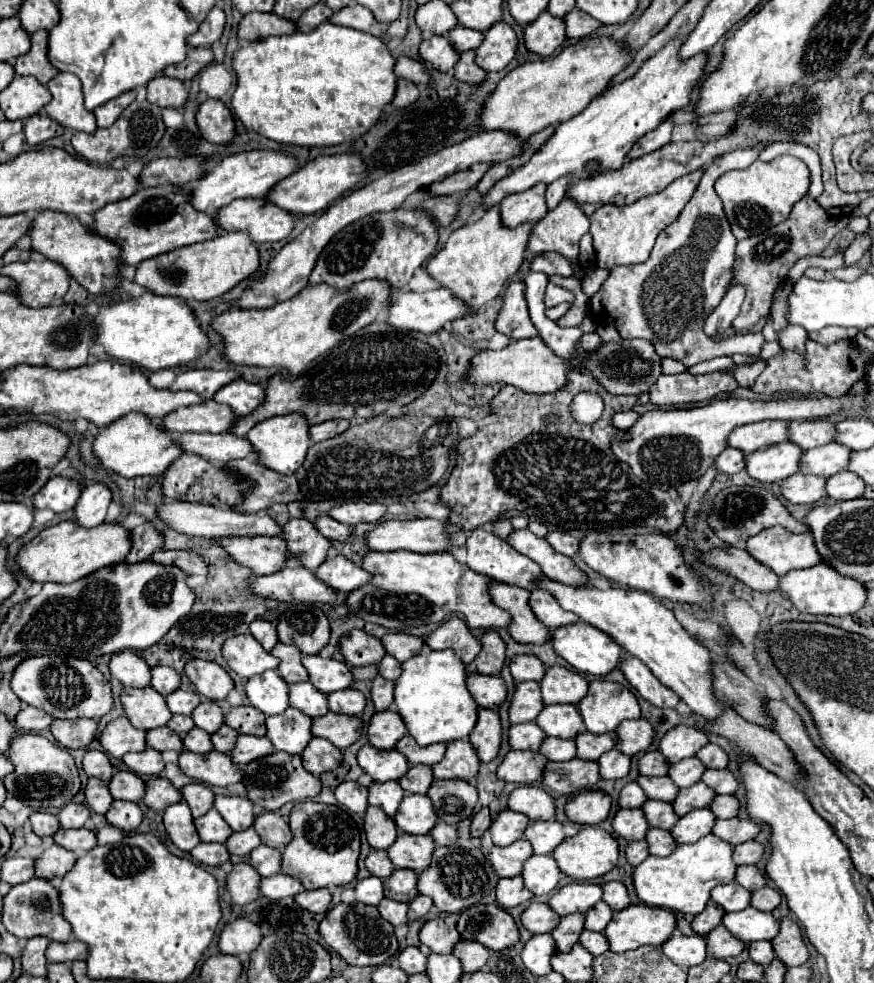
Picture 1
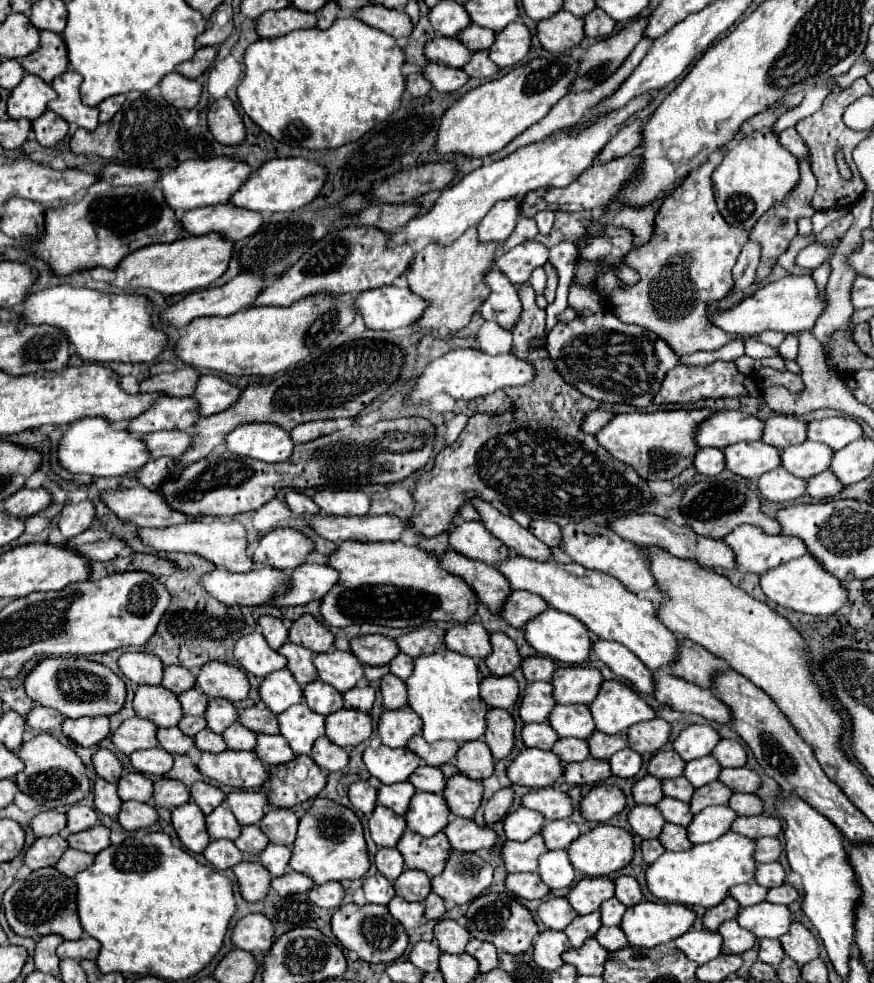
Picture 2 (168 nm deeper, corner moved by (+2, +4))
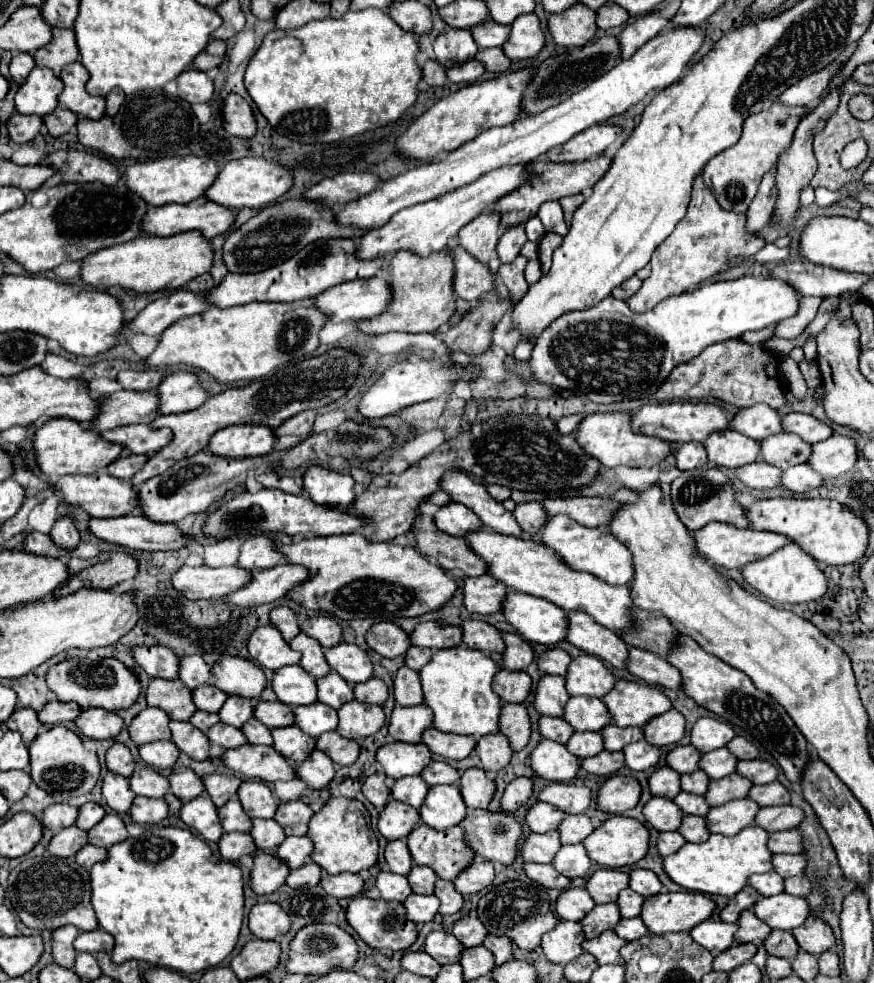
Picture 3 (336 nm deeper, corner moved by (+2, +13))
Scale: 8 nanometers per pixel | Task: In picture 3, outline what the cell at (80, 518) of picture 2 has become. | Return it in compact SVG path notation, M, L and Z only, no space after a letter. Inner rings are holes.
M64 515L56 521L56 525L50 531L50 537L58 547L66 547L66 549L74 549L80 543L78 527L70 515Z

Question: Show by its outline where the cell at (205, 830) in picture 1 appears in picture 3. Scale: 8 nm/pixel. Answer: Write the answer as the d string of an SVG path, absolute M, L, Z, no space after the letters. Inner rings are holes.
M236 797L218 809L218 817L220 817L224 831L246 831L248 833L252 827L250 817L244 813L244 809Z

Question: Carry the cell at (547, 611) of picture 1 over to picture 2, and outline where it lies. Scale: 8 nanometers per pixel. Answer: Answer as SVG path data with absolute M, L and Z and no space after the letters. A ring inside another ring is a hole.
M510 592L508 598L504 600L504 606L500 610L500 618L510 624L512 628L524 628L524 624L538 616L540 610L544 612L544 608L548 608L548 604L536 596L536 594L528 594L528 592Z

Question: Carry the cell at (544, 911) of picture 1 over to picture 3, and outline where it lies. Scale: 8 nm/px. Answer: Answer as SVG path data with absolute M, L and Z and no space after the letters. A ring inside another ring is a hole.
M582 887L564 889L554 905L554 911L564 921L580 921L594 907L592 897Z

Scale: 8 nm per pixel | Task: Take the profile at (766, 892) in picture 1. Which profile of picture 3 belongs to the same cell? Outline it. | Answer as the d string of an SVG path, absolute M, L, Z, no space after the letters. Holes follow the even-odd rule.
M796 875L796 877L788 877L784 879L784 891L790 893L790 895L798 895L798 897L804 897L810 893L810 879L804 877L804 875Z

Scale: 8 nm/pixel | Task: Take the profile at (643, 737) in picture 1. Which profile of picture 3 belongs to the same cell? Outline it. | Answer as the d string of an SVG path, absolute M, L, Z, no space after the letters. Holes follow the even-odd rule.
M668 709L668 713L652 717L642 731L644 731L644 741L656 747L664 745L676 745L684 737L684 717L676 709Z

